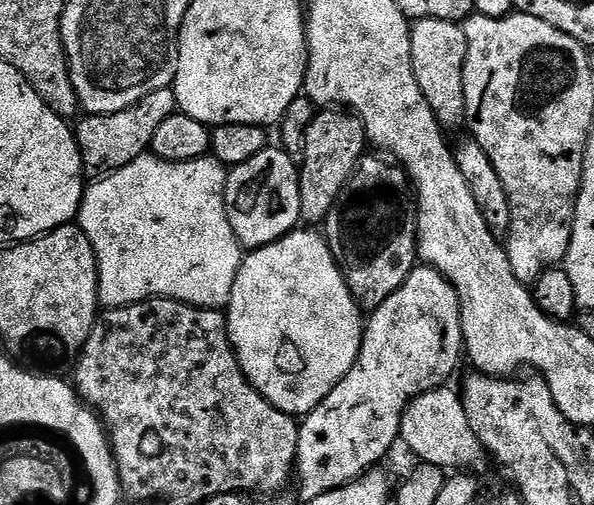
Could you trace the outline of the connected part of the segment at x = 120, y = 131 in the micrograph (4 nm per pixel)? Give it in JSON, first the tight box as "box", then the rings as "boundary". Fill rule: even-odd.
{"box":[75,87,178,177],"boundary":[[[164,87],[147,97],[133,107],[123,109],[110,115],[86,114],[85,120],[75,127],[77,148],[81,151],[81,166],[84,174],[89,177],[104,177],[113,171],[131,165],[140,155],[146,154],[152,148],[153,137],[159,125],[167,121],[167,117],[178,114],[177,98],[170,88]]]}

